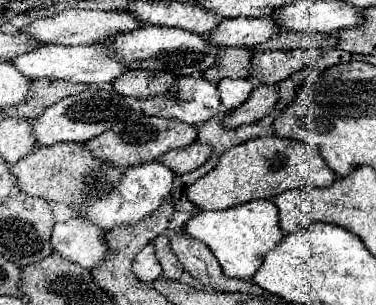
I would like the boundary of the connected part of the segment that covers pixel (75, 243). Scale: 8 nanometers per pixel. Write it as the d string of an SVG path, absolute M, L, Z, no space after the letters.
M73 216L63 224L55 224L51 244L55 252L87 270L97 268L97 264L101 264L109 252L105 232L91 220L81 220L81 216Z

